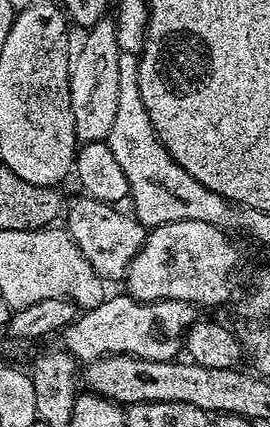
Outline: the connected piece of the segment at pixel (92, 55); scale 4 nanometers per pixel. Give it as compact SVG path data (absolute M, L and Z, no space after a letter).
M112 19L95 22L84 33L85 41L69 65L69 93L73 129L78 141L105 140L115 119L119 99L119 58L122 50L117 41L117 26Z

